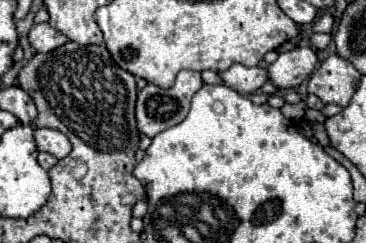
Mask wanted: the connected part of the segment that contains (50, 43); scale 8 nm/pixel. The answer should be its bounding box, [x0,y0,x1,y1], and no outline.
[28,23,68,53]

